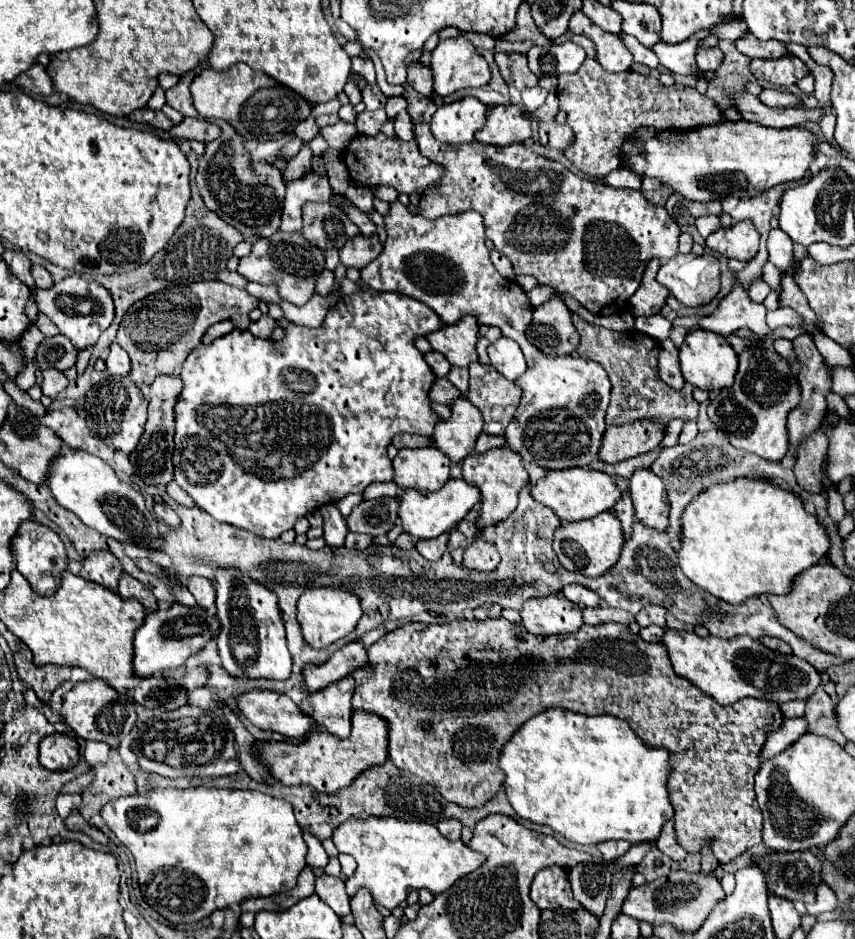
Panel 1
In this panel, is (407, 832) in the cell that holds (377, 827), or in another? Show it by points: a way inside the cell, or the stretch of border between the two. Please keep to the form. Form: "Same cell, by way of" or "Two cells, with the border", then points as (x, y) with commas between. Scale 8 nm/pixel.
Same cell, by way of (392, 831)

